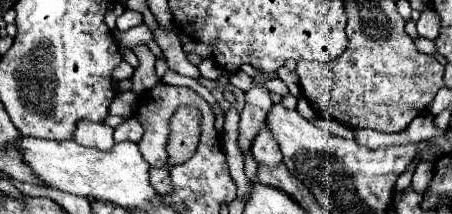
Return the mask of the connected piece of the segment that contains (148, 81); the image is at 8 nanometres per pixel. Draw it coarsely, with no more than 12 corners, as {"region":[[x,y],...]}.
{"region":[[147,44],[133,48],[139,66],[133,72],[133,92],[153,88],[155,74],[155,56]]}

